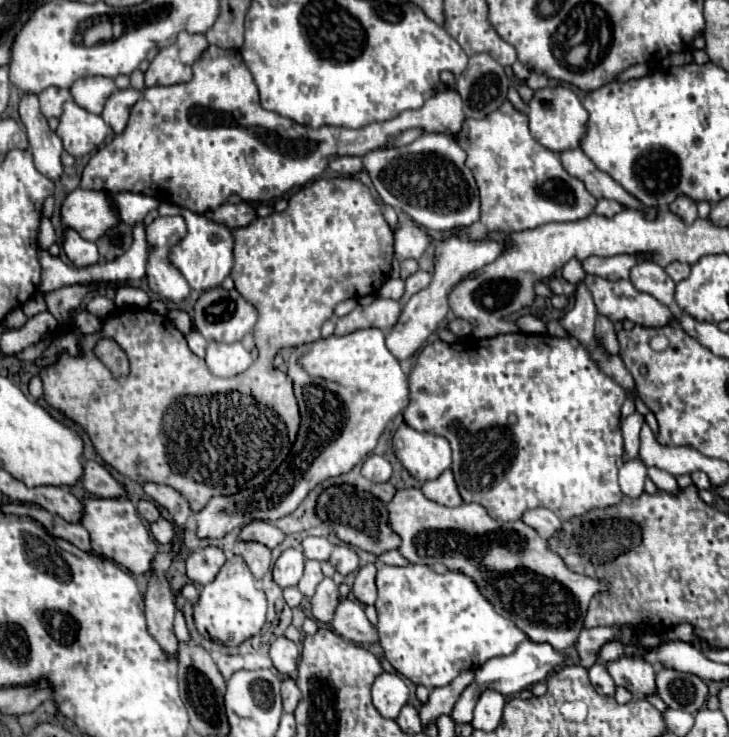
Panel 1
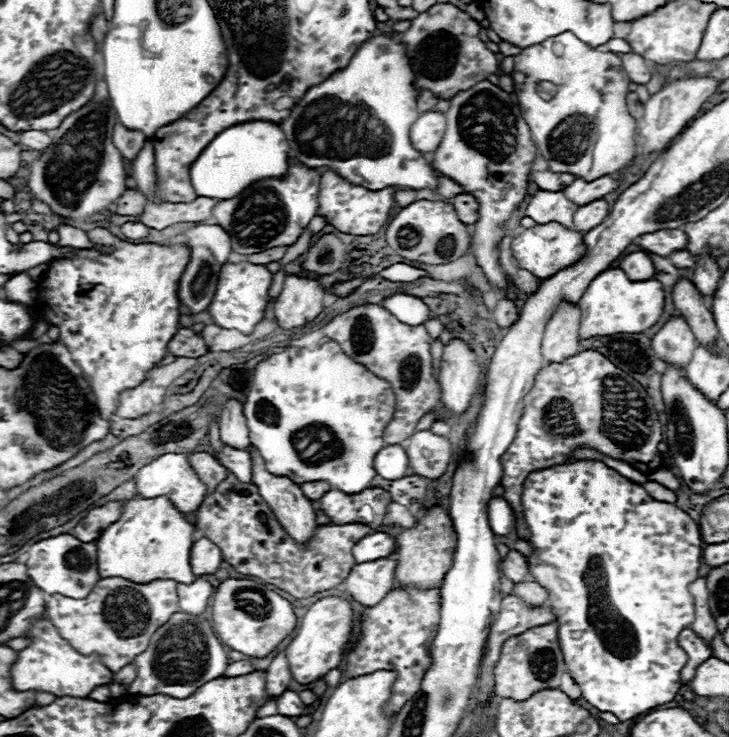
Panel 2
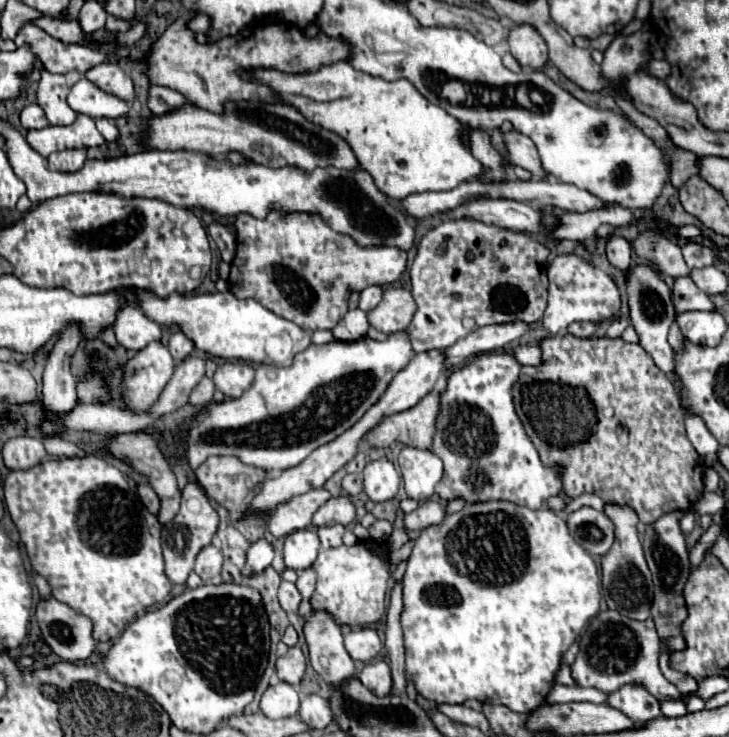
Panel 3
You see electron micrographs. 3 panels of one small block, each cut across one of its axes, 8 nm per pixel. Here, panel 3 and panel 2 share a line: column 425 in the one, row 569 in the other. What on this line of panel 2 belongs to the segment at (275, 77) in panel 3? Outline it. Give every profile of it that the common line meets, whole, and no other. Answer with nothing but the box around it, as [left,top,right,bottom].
[96,496,196,584]

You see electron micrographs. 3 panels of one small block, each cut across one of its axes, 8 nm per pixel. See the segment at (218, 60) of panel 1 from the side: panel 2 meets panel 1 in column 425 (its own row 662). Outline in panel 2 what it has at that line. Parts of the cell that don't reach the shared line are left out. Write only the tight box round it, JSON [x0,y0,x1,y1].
[46,578,178,672]

